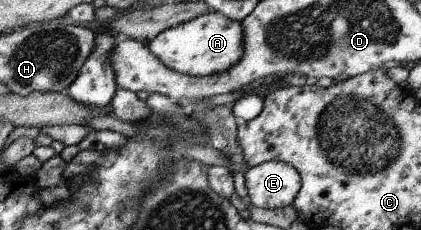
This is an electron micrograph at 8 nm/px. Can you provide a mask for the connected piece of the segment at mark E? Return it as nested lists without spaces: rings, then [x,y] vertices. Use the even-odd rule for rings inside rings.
[[[267,161],[247,168],[244,177],[246,202],[263,209],[290,206],[300,188],[295,168],[280,161]]]

